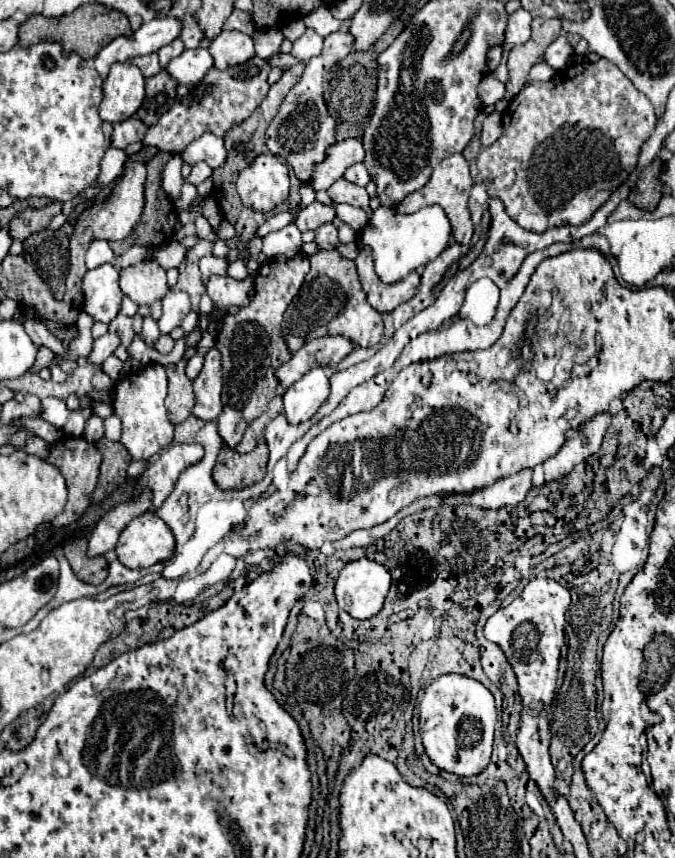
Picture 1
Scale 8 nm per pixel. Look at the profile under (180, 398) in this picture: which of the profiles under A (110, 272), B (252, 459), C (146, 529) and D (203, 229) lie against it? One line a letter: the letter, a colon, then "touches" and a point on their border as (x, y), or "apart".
A: apart
B: apart
C: apart
D: apart

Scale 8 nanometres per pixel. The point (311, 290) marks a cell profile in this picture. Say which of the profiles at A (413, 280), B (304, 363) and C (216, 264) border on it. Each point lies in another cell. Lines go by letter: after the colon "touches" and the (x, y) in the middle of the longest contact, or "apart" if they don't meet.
A: touches (363, 290)
B: touches (326, 336)
C: apart

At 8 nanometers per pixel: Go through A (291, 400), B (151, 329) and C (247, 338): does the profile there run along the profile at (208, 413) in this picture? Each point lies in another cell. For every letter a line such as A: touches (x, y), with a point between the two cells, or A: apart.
A: apart
B: apart
C: touches (222, 381)

